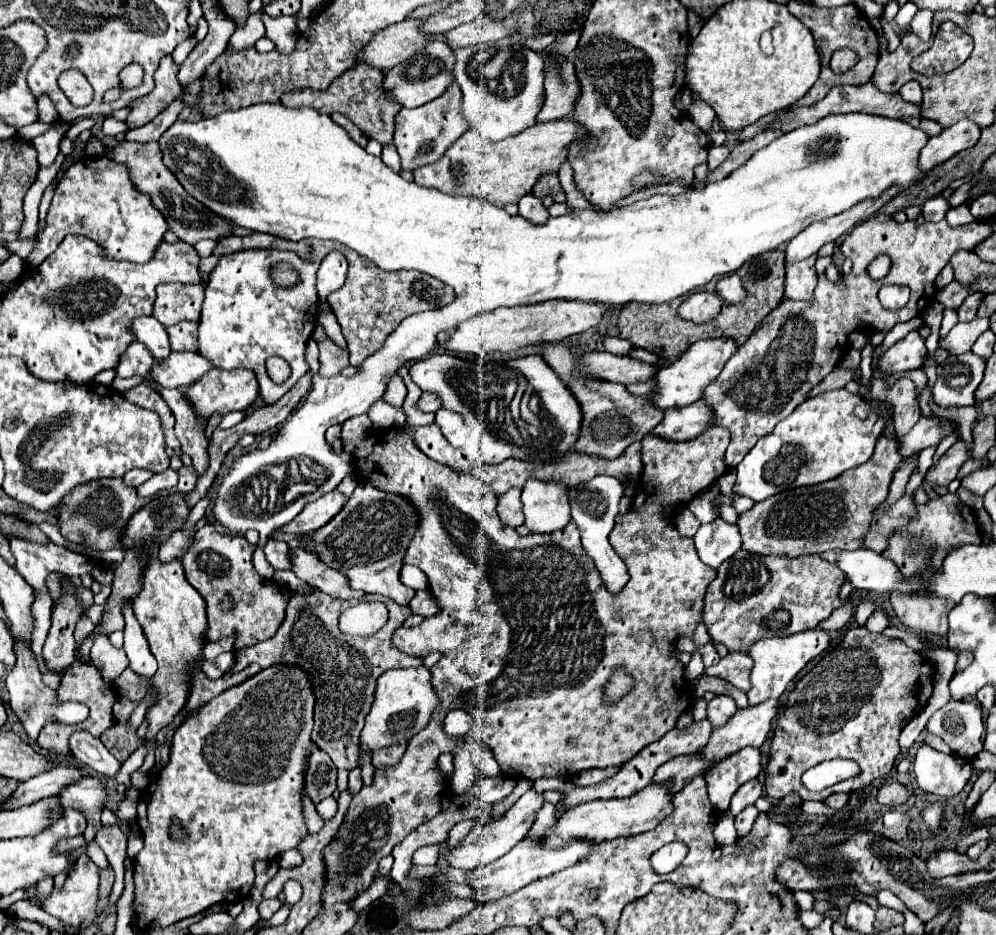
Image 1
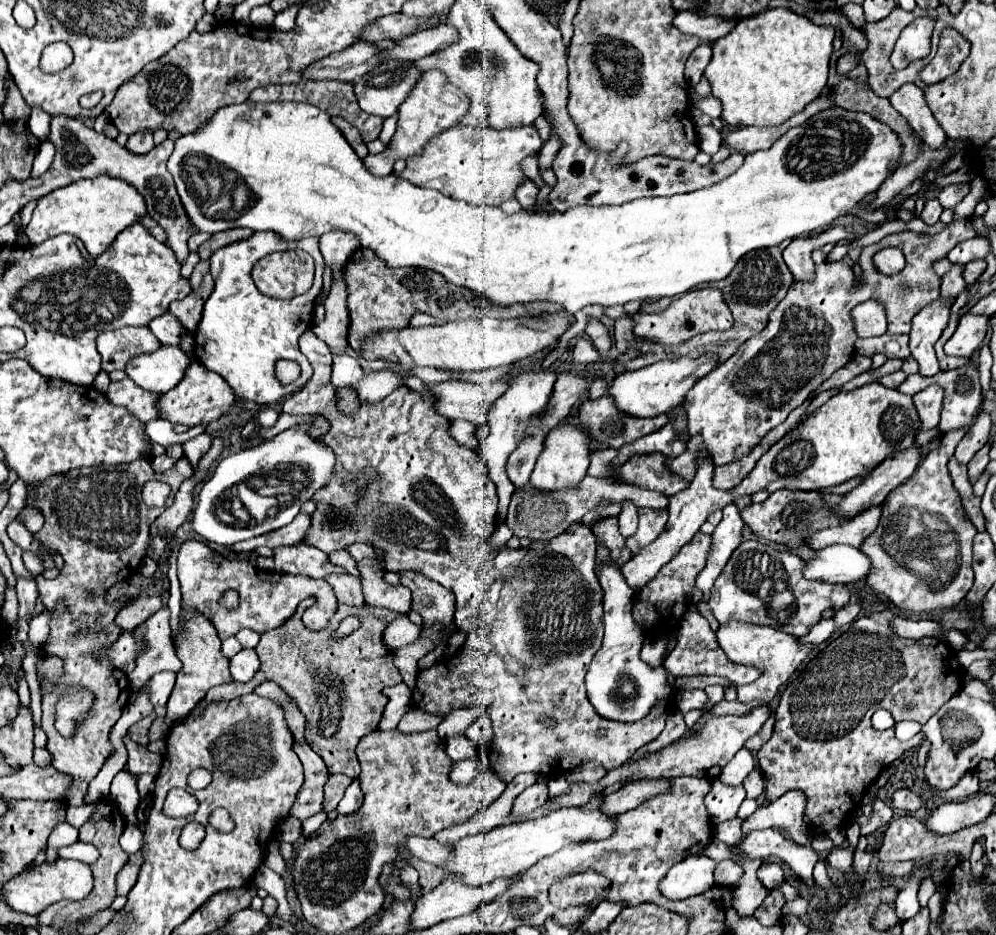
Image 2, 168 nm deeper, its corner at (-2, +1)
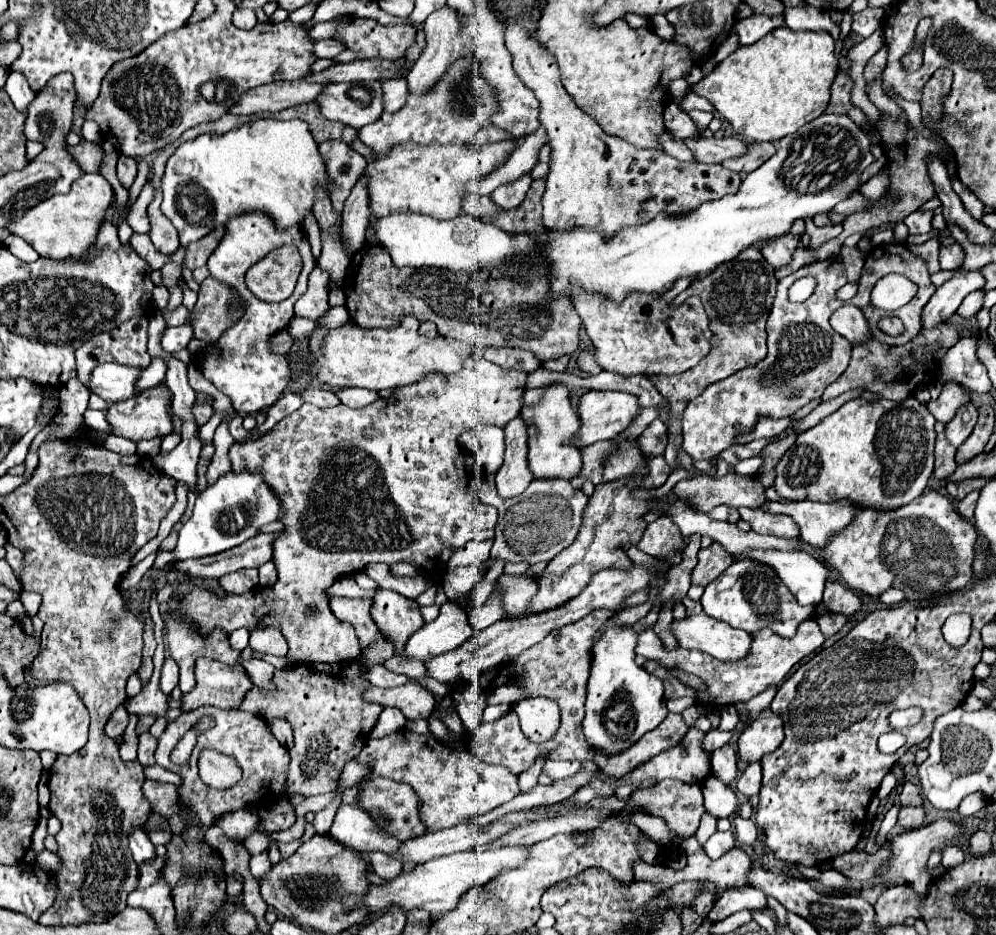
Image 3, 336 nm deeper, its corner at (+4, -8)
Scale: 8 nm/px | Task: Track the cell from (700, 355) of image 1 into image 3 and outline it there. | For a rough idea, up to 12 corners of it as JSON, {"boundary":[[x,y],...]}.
{"boundary":[[587,391],[579,447],[613,439],[639,415],[639,399]]}

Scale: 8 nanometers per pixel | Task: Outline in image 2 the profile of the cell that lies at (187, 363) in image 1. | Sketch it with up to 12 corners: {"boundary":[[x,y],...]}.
{"boundary":[[177,346],[135,356],[125,374],[147,392],[169,392],[193,360]]}

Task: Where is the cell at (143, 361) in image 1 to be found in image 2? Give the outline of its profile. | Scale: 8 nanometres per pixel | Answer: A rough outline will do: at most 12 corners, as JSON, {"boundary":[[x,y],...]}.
{"boundary":[[149,326],[101,332],[101,370],[123,370],[129,356],[155,352]]}

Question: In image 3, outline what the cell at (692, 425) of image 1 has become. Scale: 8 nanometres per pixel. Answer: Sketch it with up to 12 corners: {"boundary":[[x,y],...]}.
{"boundary":[[673,469],[599,483],[577,539],[541,573],[531,613],[577,597],[603,569],[629,569],[650,499]]}

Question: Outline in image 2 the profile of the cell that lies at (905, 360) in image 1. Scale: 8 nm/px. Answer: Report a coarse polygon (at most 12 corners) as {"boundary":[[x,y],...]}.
{"boundary":[[937,298],[913,318],[909,348],[921,376],[939,372],[933,344],[955,298]]}

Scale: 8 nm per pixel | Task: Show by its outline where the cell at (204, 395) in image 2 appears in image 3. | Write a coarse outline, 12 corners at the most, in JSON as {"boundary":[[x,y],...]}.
{"boundary":[[159,383],[113,403],[113,433],[131,441],[175,431],[173,393]]}

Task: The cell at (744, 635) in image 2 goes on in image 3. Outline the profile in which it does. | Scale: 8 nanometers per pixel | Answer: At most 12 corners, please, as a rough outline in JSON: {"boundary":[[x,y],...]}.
{"boundary":[[705,613],[673,621],[681,647],[723,663],[751,651],[751,633]]}

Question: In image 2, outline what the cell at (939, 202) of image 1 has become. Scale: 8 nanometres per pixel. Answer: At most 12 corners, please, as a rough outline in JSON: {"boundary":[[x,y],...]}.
{"boundary":[[927,200],[919,214],[925,224],[939,222],[943,212],[939,200]]}

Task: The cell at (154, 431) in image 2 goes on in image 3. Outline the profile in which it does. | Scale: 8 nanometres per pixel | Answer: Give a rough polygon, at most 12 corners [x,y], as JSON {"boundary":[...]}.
{"boundary":[[87,409],[84,421],[89,429],[111,434],[105,411]]}

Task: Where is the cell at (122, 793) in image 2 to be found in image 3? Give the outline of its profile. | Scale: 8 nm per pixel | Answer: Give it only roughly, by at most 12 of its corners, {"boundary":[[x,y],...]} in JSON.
{"boundary":[[141,827],[131,829],[129,847],[135,863],[155,855]]}

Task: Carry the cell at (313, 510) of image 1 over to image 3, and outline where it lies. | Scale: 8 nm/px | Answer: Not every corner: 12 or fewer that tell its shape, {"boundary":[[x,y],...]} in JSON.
{"boundary":[[277,533],[211,557],[177,561],[197,577],[223,577],[271,561]]}

